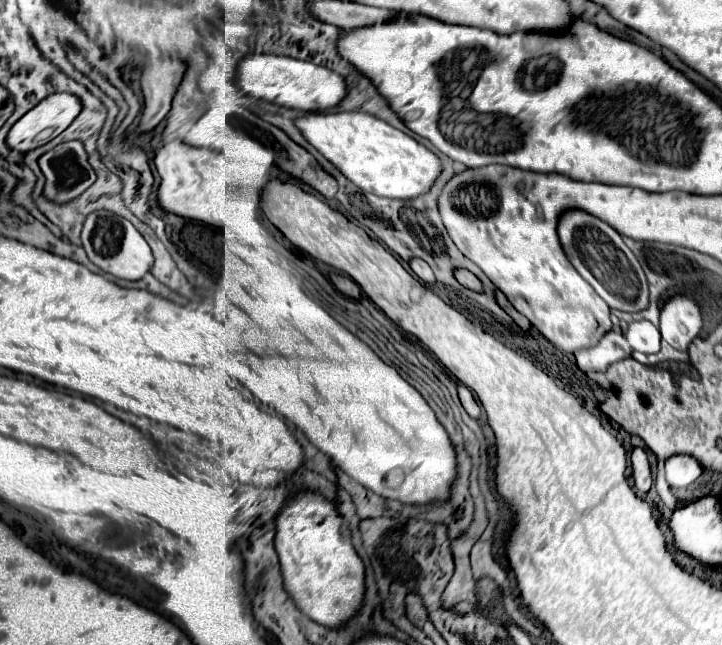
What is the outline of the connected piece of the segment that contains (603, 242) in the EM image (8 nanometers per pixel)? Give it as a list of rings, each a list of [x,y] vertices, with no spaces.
[[[565,212],[559,220],[557,232],[571,264],[611,310],[637,314],[649,308],[649,284],[645,272],[623,238],[609,224],[597,220],[595,216],[587,216],[585,212]]]

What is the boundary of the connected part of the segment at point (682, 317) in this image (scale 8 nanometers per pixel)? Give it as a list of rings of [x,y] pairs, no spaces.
[[[675,296],[661,310],[659,330],[669,346],[677,350],[687,350],[691,340],[699,334],[701,324],[703,322],[699,306],[687,296]]]

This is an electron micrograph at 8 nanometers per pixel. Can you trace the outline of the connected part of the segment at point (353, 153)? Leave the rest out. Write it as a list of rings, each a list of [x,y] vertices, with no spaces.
[[[311,112],[311,114],[299,116],[295,120],[295,126],[303,134],[303,138],[323,158],[327,158],[349,182],[353,182],[357,188],[361,188],[365,192],[371,192],[375,196],[399,198],[399,200],[421,196],[421,194],[425,194],[431,188],[431,184],[435,182],[435,178],[441,172],[439,158],[433,152],[429,152],[425,146],[415,142],[405,132],[401,132],[401,130],[389,126],[387,122],[377,120],[375,116],[365,114],[365,112],[327,112],[327,114],[325,112]]]

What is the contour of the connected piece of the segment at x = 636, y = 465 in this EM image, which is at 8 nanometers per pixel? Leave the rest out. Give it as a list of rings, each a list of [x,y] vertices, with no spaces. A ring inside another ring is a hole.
[[[635,448],[631,454],[631,464],[633,464],[635,490],[639,496],[645,496],[651,488],[651,468],[649,468],[649,460],[645,456],[645,450]]]

